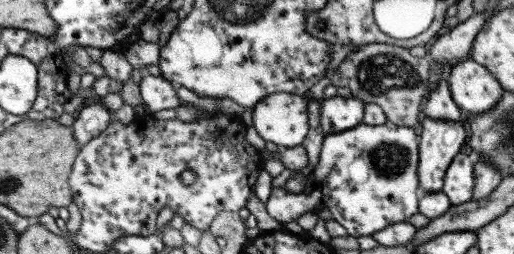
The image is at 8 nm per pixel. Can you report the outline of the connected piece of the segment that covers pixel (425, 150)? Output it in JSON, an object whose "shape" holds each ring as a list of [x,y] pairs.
{"shape":[[[426,117],[422,121],[419,142],[418,179],[421,194],[436,193],[444,187],[444,174],[449,163],[466,150],[466,131],[457,121],[436,120]]]}

